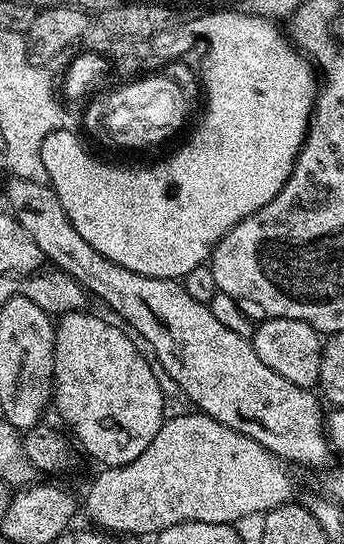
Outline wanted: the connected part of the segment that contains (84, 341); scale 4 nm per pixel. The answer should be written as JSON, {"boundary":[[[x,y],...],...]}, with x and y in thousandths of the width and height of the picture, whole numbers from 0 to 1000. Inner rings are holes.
{"boundary":[[[189,572],[163,592],[151,735],[177,757],[180,770],[212,787],[209,801],[233,824],[238,818],[276,846],[297,847],[297,857],[366,855],[427,829],[427,814],[451,807],[471,774],[483,772],[480,730],[468,724],[459,688],[436,658],[422,658],[398,643],[401,629],[349,596],[326,588],[302,590],[259,574]]]}

